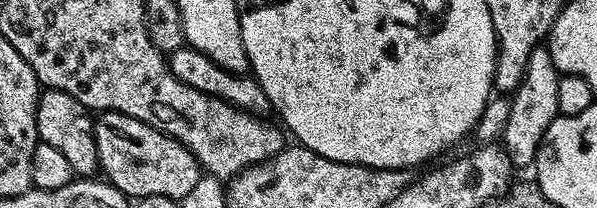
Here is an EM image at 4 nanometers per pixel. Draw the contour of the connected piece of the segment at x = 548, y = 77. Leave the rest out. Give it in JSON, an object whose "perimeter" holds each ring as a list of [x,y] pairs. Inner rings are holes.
{"perimeter":[[[541,44],[530,52],[530,60],[524,69],[524,78],[515,94],[511,95],[512,111],[502,135],[504,151],[510,156],[513,167],[531,167],[536,161],[536,153],[542,144],[542,136],[546,136],[546,128],[560,114],[558,108],[558,80],[560,69],[554,64],[547,45]]]}

